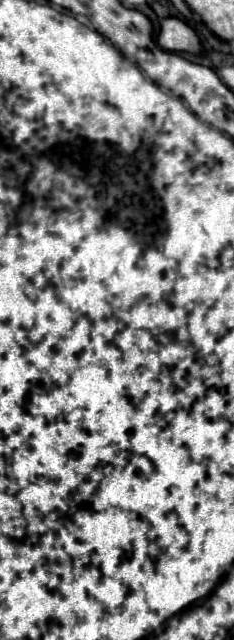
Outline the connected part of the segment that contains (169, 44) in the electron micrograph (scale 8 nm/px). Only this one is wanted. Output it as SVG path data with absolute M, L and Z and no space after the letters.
M163 18L157 44L171 52L199 52L201 42L197 34L177 18Z

